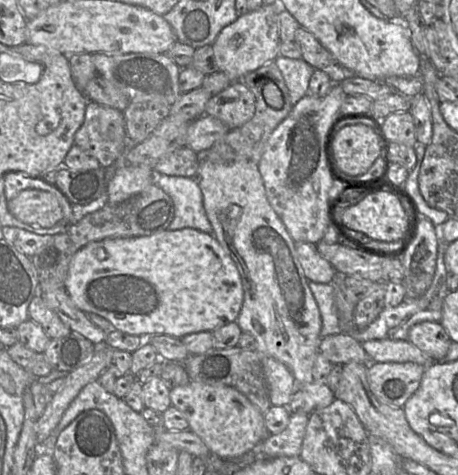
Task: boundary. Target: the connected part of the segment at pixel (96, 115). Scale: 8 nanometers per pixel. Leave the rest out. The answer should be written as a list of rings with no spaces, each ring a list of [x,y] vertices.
[[[89,101],[84,121],[74,136],[74,145],[107,168],[129,147],[123,112]]]

